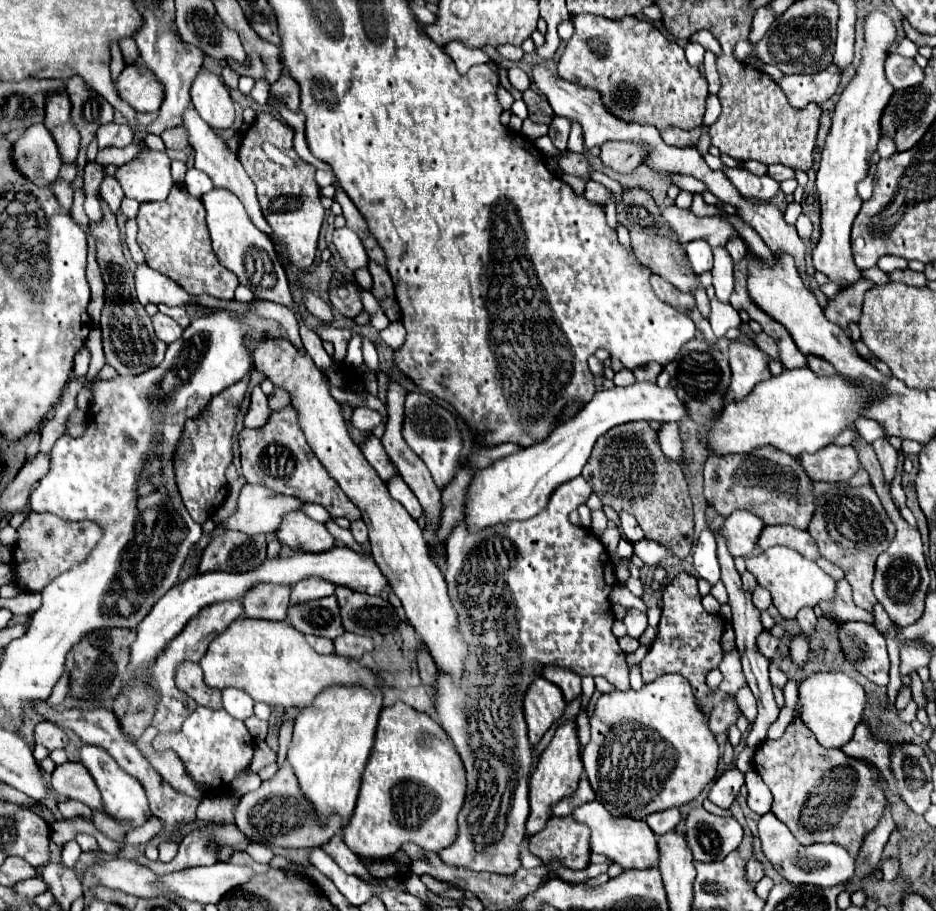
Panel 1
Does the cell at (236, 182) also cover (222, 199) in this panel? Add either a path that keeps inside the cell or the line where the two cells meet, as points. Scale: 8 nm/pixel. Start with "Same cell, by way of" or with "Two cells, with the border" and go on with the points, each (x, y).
Two cells, with the border (215, 187), (226, 188), (226, 190), (236, 194), (246, 207), (251, 221), (262, 232), (273, 237)

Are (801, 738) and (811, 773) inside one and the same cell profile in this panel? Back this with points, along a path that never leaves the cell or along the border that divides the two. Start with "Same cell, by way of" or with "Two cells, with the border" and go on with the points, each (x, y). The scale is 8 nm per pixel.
Same cell, by way of (810, 774)

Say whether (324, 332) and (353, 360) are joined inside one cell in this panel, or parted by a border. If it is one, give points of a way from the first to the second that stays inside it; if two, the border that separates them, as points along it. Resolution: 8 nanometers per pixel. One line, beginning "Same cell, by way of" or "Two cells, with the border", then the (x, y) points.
Two cells, with the border (344, 363), (344, 360), (346, 359), (348, 344), (350, 343), (350, 340), (352, 339), (353, 335)

